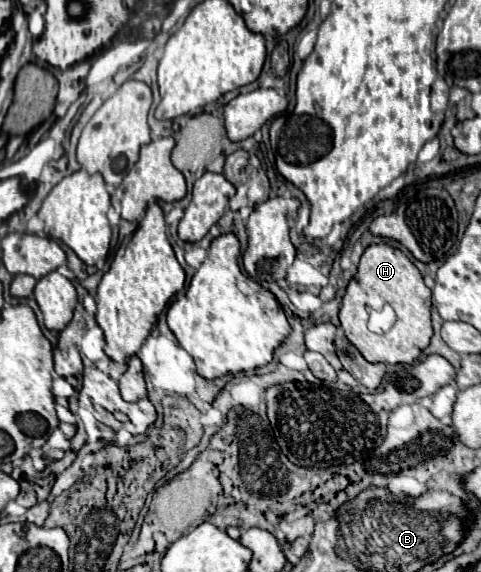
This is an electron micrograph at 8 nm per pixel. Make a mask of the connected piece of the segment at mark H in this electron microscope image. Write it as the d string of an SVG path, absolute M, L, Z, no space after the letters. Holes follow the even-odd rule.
M390 244L368 246L360 258L358 272L350 280L350 286L344 294L344 302L340 308L340 322L346 338L362 352L362 356L368 362L412 364L430 344L432 338L430 288L424 284L420 270L398 248ZM368 292L376 292L380 294L382 300L388 302L380 311L370 307L369 319L366 314Z

